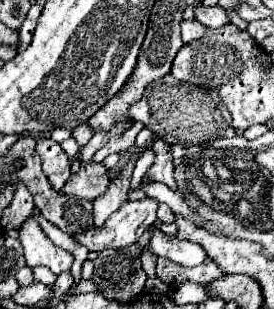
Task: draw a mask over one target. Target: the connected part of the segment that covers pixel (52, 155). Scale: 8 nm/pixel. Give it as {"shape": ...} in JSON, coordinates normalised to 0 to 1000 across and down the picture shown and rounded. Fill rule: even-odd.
{"shape":[[[139,450],[131,489],[153,515],[153,553],[182,579],[190,605],[219,618],[255,573],[255,515],[197,450]]]}

